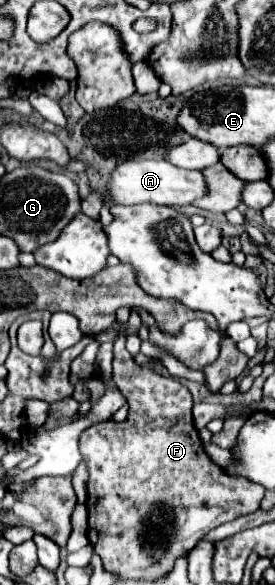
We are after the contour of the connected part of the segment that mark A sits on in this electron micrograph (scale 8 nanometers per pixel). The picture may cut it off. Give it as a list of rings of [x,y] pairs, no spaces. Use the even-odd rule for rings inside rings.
[[[133,160],[123,162],[117,168],[113,168],[109,182],[107,182],[107,200],[101,206],[99,220],[103,224],[109,224],[109,208],[117,204],[139,204],[139,202],[153,202],[153,204],[165,204],[165,206],[189,206],[195,198],[201,198],[205,194],[205,180],[203,174],[197,170],[181,170],[165,160]]]

